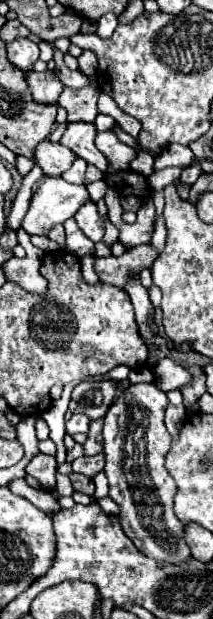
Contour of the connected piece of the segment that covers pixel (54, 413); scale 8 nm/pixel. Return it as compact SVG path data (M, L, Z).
M69 383L64 386L61 397L57 401L52 401L51 408L42 413L42 417L46 421L50 434L49 438L55 443L57 452L55 455L57 468L66 461L66 448L64 446L65 429L65 413L71 397L71 391L78 383Z

